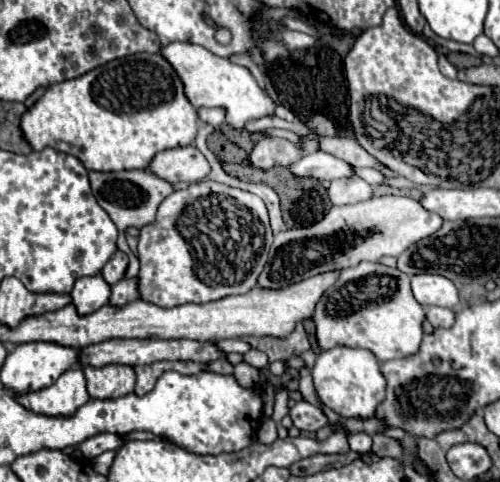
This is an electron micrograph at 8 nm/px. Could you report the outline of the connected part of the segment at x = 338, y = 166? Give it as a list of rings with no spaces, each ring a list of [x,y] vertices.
[[[315,151],[299,159],[295,165],[289,165],[289,171],[297,177],[315,177],[321,181],[333,181],[339,177],[351,177],[351,165],[323,151]]]

